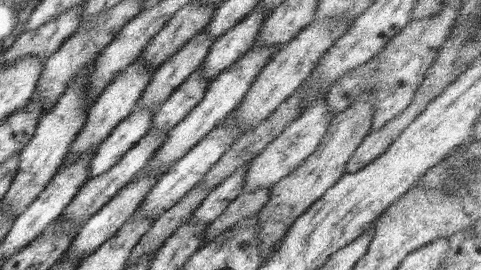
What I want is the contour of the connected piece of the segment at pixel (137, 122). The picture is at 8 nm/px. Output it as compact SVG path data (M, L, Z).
M137 109L113 129L109 137L96 147L87 180L105 174L117 165L123 155L149 133L155 111L156 109Z

